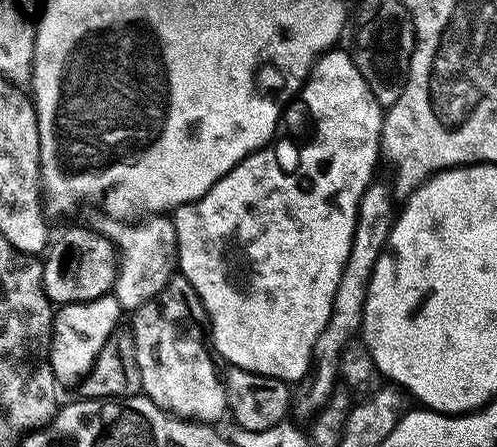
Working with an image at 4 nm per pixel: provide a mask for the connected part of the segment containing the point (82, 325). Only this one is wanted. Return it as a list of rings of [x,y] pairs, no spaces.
[[[108,293],[93,301],[65,303],[54,312],[51,320],[51,368],[60,384],[78,384],[91,372],[97,353],[120,326],[121,308],[114,294]]]

